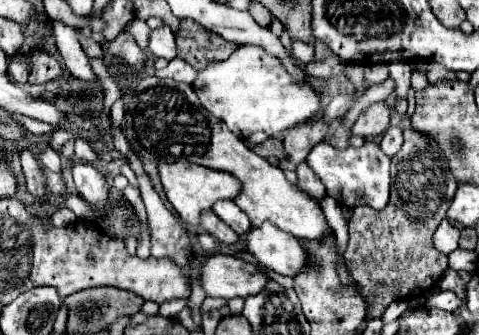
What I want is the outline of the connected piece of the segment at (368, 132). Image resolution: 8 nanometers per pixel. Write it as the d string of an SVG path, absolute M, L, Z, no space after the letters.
M374 102L360 114L360 118L352 128L352 134L362 138L374 138L388 128L388 122L390 122L390 106L386 102Z

